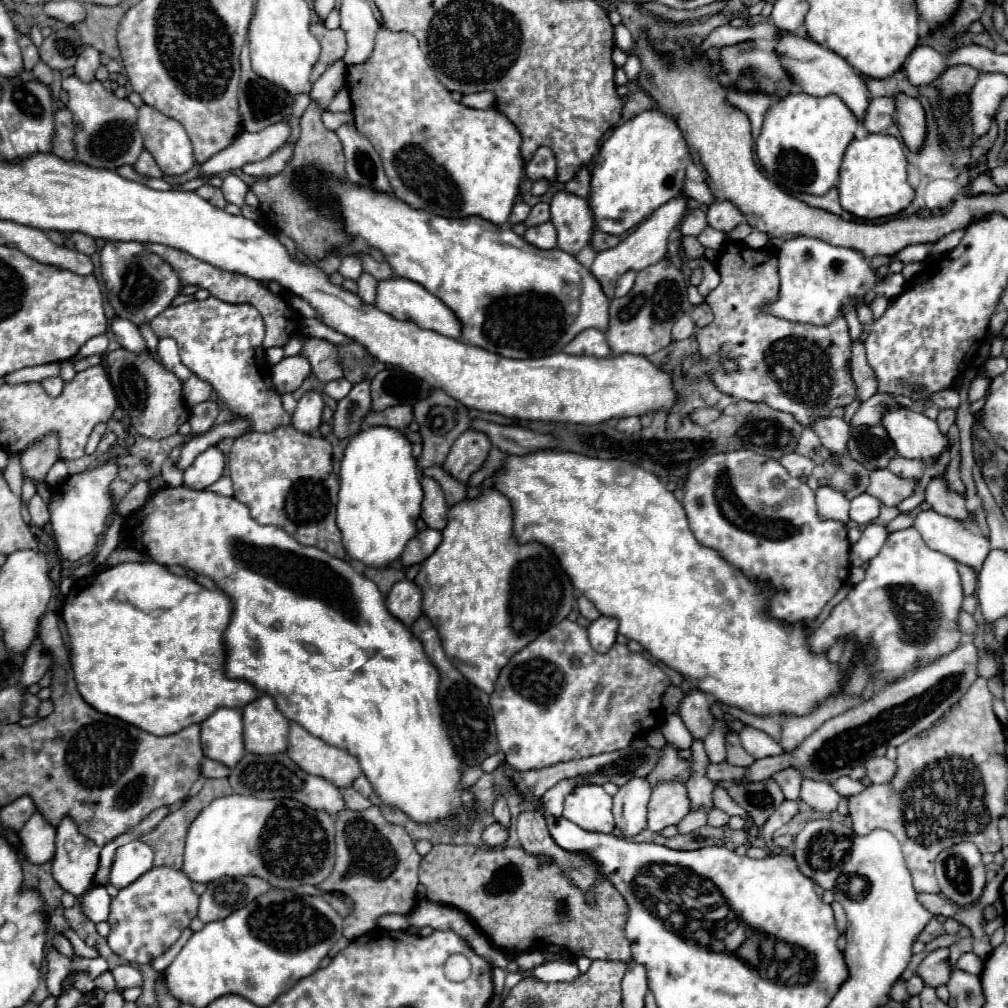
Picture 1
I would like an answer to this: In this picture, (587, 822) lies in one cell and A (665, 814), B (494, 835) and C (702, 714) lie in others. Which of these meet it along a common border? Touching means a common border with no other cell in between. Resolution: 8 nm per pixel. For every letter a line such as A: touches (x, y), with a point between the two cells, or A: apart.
A: apart
B: apart
C: apart

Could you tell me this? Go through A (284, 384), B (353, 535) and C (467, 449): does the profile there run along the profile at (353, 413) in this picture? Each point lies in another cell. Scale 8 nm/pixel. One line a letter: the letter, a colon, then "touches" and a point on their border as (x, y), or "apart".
A: apart
B: touches (355, 433)
C: apart

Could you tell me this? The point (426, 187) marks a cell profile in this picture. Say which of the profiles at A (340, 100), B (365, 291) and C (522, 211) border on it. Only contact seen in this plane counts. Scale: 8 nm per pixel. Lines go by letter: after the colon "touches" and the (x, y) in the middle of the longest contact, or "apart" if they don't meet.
A: touches (349, 98)
B: apart
C: touches (511, 210)

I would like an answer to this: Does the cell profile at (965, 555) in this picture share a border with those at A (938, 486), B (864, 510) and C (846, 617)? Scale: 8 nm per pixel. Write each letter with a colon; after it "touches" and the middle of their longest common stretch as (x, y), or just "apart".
A: touches (947, 515)
B: apart
C: touches (931, 547)

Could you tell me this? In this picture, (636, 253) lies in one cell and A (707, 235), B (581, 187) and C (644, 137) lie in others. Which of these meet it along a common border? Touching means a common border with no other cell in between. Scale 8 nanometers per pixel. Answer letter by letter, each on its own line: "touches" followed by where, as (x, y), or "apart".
A: apart
B: apart
C: touches (654, 211)

